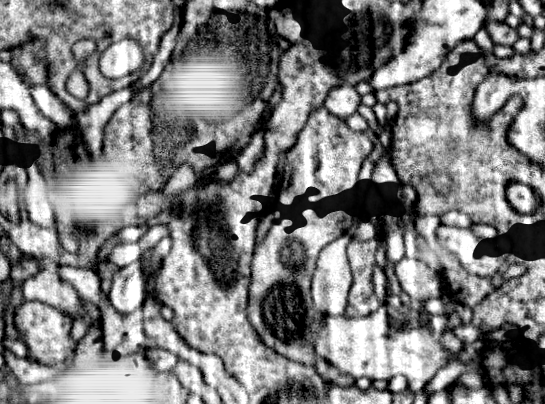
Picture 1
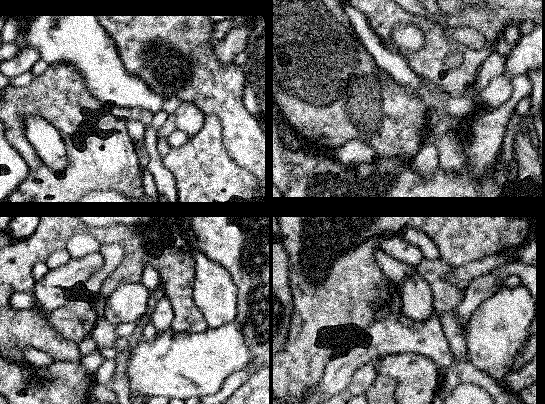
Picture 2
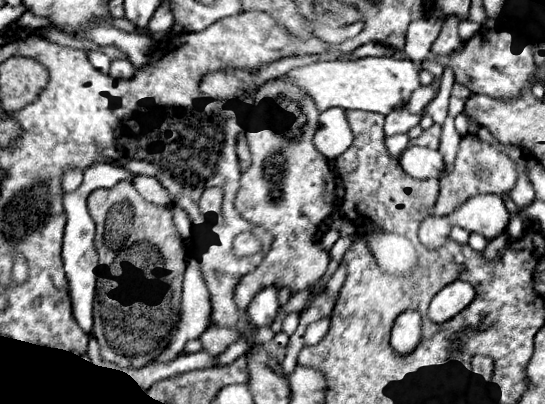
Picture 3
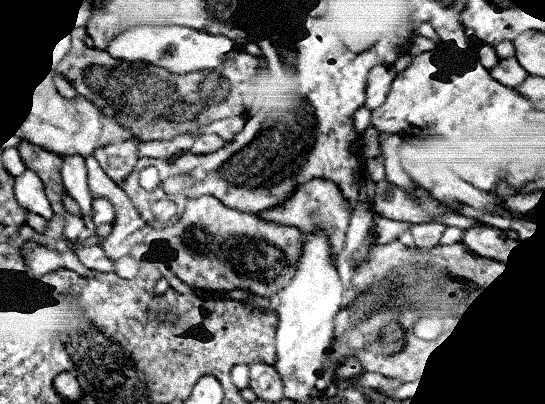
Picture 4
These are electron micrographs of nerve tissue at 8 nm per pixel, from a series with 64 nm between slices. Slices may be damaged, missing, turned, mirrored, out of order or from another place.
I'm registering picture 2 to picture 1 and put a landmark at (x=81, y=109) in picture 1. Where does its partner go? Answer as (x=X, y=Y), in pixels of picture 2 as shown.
(x=451, y=84)

